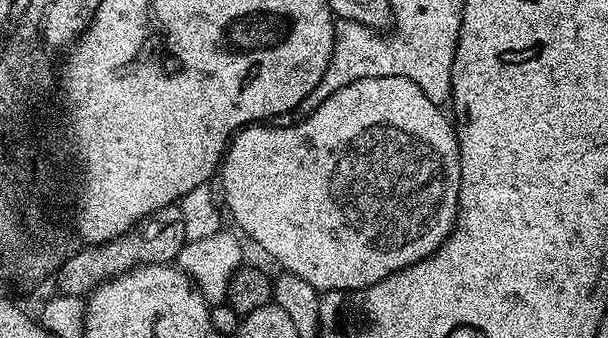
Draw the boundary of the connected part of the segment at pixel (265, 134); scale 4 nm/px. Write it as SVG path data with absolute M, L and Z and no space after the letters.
M367 77L359 81L351 81L349 85L343 85L343 89L339 89L335 93L331 93L331 97L327 97L323 101L323 105L319 105L319 109L315 109L315 113L304 116L300 123L294 127L270 127L268 125L250 125L240 128L232 136L231 142L223 156L223 162L219 168L219 180L221 179L221 187L225 190L225 199L223 195L223 203L233 214L233 219L278 263L278 268L295 273L299 277L303 277L303 281L311 281L311 285L318 293L327 291L344 291L352 293L361 291L365 287L375 285L379 281L383 281L391 273L395 273L404 267L415 265L419 261L423 261L431 253L435 253L435 249L439 249L439 245L443 240L448 239L450 231L453 229L453 223L457 220L457 202L459 201L459 177L461 176L461 166L459 165L459 149L457 148L457 133L454 124L451 122L450 116L445 115L438 104L431 101L431 97L427 97L427 93L423 93L423 89L419 89L419 85L415 85L415 81L411 81L407 77Z

